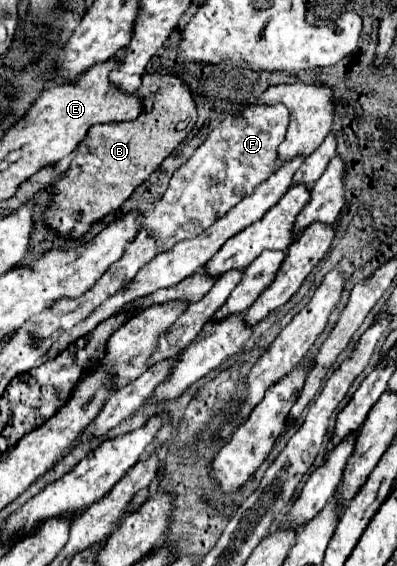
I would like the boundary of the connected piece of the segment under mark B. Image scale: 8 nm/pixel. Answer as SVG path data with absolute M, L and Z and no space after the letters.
M145 74L137 92L145 100L139 118L95 124L79 144L67 174L55 182L55 200L45 214L45 222L59 234L79 238L95 220L115 212L195 128L197 106L193 92L179 76Z

